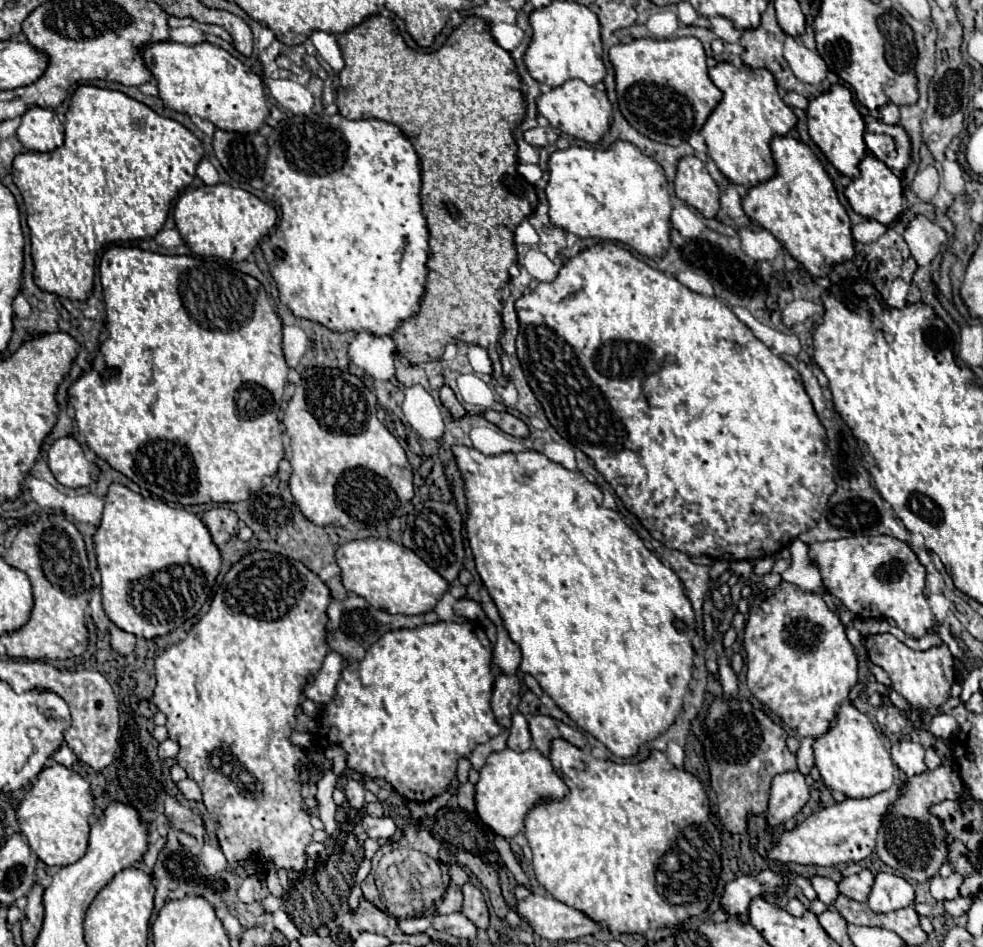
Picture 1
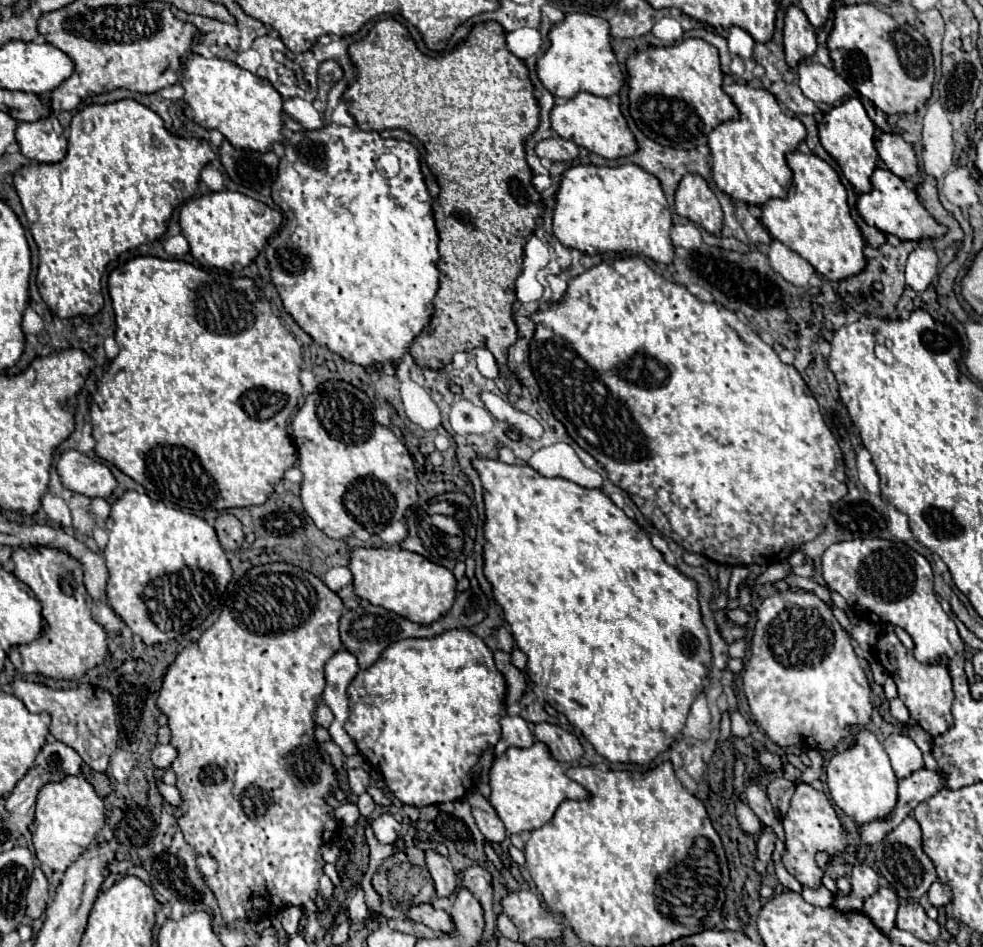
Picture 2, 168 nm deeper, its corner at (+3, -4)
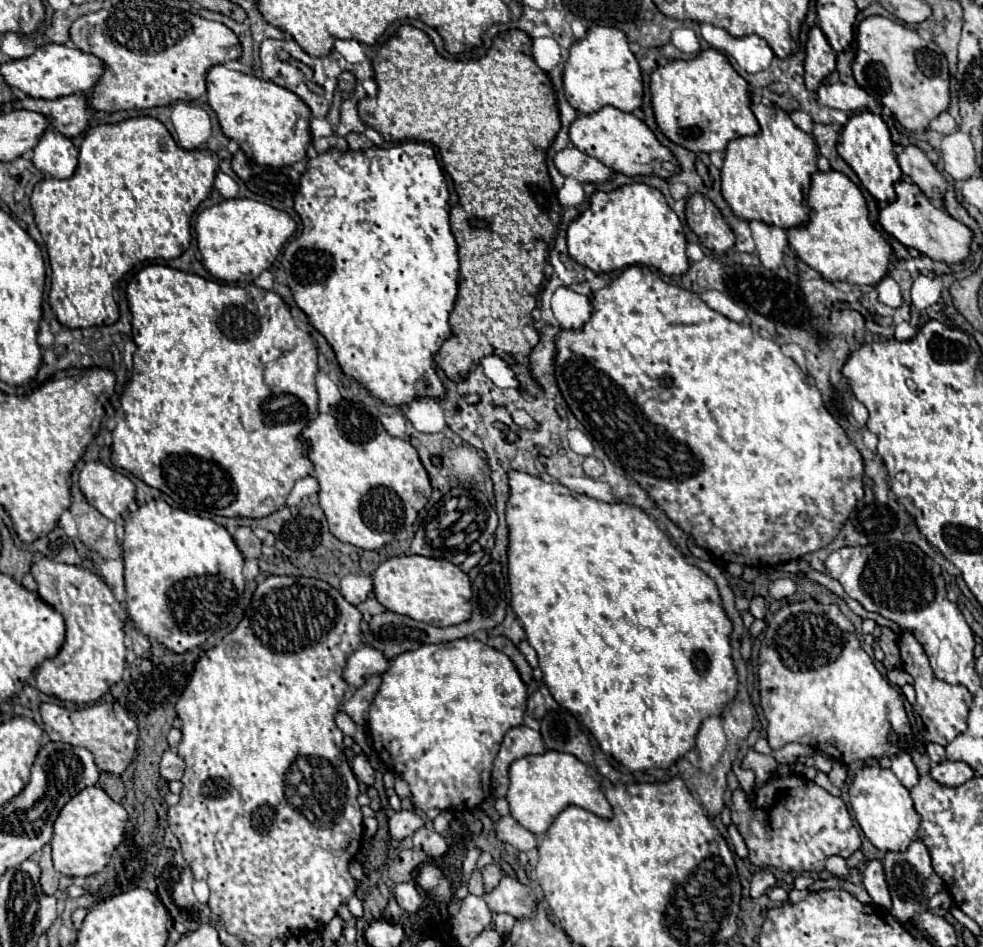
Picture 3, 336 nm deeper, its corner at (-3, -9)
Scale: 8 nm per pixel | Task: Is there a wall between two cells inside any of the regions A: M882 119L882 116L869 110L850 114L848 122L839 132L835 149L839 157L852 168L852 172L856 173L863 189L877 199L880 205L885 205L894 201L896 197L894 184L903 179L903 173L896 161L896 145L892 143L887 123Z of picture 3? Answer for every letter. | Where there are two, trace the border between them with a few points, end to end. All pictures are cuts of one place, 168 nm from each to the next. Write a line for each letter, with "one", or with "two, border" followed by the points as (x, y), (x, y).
A: one

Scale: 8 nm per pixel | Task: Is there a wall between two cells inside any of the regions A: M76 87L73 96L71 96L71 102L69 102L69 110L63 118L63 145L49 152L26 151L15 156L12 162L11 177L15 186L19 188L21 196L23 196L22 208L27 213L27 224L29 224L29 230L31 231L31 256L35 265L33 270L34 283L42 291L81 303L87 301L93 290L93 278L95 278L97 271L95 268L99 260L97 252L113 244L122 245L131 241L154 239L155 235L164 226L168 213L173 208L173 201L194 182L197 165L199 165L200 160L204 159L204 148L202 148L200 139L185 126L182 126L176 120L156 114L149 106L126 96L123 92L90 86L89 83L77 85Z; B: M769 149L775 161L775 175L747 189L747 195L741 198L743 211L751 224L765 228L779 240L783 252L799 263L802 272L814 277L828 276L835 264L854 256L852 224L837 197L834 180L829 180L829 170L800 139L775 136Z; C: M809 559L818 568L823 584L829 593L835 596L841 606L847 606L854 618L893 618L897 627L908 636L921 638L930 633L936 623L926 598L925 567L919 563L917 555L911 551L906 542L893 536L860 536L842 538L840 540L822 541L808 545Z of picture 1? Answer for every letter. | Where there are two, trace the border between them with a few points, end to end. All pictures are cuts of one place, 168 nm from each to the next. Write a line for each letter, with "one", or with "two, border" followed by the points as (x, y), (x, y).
A: one
B: one
C: one

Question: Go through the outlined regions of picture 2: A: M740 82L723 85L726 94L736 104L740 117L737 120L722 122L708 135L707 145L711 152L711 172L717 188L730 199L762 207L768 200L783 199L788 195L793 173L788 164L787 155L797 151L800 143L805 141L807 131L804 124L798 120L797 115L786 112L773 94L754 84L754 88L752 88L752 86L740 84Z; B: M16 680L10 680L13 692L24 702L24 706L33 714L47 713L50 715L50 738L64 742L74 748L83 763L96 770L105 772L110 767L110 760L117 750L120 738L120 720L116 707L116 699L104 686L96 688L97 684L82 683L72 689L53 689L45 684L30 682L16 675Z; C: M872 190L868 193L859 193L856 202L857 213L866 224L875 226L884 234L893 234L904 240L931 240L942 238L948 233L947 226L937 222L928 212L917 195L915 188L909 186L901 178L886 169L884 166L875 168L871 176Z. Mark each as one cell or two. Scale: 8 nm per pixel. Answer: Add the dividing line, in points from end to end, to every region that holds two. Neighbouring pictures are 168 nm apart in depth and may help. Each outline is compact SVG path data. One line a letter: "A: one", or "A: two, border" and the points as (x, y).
A: one
B: one
C: one

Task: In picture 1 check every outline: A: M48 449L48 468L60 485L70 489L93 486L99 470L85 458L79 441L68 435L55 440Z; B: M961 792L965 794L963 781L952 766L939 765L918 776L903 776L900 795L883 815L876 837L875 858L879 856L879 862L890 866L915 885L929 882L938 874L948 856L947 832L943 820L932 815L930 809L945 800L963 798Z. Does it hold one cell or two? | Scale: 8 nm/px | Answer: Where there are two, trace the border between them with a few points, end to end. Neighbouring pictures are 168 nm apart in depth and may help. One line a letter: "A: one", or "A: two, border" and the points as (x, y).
A: one
B: one

